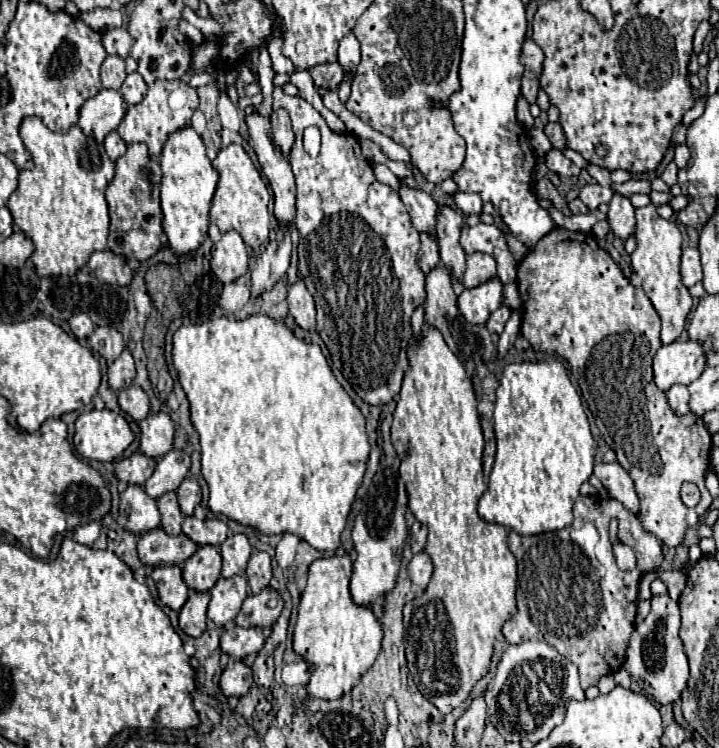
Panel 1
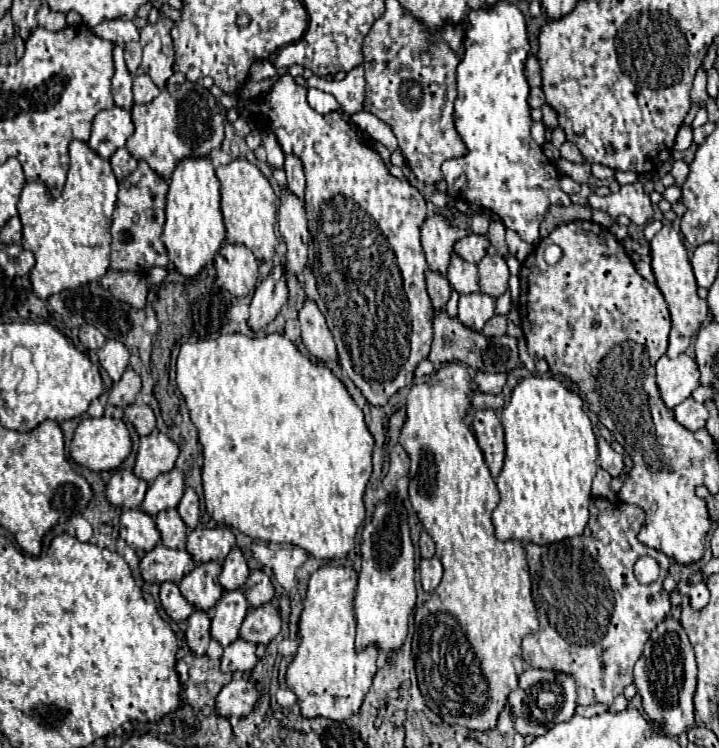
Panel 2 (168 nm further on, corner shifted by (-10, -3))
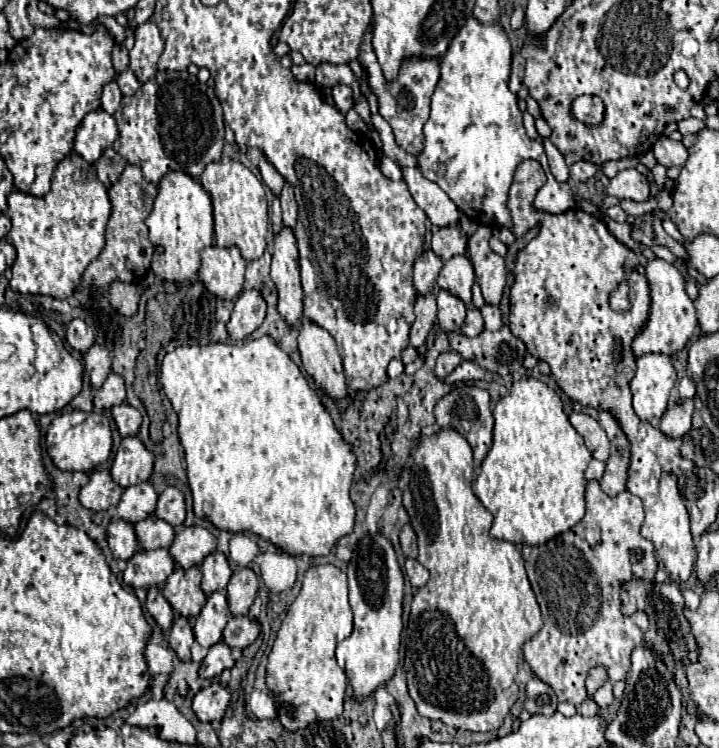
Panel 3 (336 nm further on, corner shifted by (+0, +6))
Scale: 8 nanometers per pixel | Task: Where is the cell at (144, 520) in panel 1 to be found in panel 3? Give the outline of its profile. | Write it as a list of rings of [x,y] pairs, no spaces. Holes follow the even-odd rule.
[[[114,520],[108,526],[108,546],[112,550],[114,560],[130,560],[138,550],[134,526],[124,520]]]

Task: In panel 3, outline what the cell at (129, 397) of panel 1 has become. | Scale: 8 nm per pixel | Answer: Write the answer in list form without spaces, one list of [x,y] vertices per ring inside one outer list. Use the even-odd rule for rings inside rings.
[[[126,402],[112,408],[112,418],[114,418],[116,428],[118,428],[118,434],[120,434],[122,438],[138,434],[138,428],[140,428],[140,424],[142,424],[140,412],[138,412],[136,408],[128,406]]]

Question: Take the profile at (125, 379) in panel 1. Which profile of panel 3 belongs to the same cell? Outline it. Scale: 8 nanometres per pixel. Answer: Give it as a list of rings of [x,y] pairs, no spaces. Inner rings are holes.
[[[110,374],[106,382],[96,390],[94,396],[94,408],[96,410],[110,410],[112,406],[118,406],[126,400],[126,388],[124,380],[118,374]]]

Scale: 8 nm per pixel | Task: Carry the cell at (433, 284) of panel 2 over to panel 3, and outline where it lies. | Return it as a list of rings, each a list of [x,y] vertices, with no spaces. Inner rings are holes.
[[[436,296],[416,298],[416,320],[410,328],[410,346],[416,348],[418,356],[426,354],[426,338],[436,322]]]

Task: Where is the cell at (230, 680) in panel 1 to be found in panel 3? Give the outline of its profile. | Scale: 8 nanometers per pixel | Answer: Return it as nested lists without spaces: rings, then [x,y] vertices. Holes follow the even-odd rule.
[[[214,682],[194,696],[192,710],[200,722],[220,722],[224,718],[228,704],[230,704],[228,688]]]

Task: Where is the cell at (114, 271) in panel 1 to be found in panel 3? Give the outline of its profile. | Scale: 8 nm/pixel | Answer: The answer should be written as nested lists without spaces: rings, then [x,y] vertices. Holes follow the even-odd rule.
[[[116,282],[116,286],[112,286],[110,290],[110,304],[126,318],[136,314],[138,308],[138,300],[142,294],[142,286],[140,284],[124,284],[124,282]]]

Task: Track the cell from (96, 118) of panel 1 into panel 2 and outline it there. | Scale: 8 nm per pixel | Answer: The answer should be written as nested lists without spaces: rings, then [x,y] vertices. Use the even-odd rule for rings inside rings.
[[[112,107],[96,113],[92,121],[92,133],[90,133],[90,147],[98,151],[102,157],[110,157],[116,149],[126,145],[126,139],[134,133],[132,115],[124,107]]]

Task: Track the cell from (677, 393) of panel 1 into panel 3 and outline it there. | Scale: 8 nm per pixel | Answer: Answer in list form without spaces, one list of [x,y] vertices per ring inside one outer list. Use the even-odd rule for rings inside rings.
[[[684,400],[684,404],[670,406],[660,420],[660,432],[668,438],[684,436],[692,428],[692,424],[690,424],[692,412],[694,412],[694,402],[692,400]]]

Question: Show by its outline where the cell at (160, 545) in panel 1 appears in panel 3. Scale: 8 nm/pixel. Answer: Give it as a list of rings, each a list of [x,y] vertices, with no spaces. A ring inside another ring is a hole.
[[[138,550],[124,570],[124,584],[132,588],[160,586],[174,572],[174,562],[168,550]]]

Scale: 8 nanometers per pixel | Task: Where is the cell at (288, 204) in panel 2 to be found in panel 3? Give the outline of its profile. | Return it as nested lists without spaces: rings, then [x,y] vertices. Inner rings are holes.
[[[282,228],[274,240],[274,256],[270,278],[278,290],[278,312],[288,326],[302,322],[302,286],[298,272],[298,248],[294,232]]]

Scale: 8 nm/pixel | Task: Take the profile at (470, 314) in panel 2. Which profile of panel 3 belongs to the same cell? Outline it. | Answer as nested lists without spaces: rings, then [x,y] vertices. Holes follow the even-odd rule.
[[[440,290],[436,294],[436,304],[438,304],[438,312],[436,312],[438,330],[442,330],[446,334],[458,330],[464,322],[464,314],[466,314],[464,302],[460,302],[456,296],[448,294],[446,290]]]

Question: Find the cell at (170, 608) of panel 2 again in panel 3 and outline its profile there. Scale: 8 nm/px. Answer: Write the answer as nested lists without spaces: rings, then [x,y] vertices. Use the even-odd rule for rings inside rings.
[[[150,588],[148,590],[148,598],[146,598],[146,610],[152,614],[152,618],[156,620],[156,624],[162,628],[162,632],[166,634],[172,626],[174,620],[174,612],[168,606],[168,602],[164,600],[162,592],[158,588]]]

